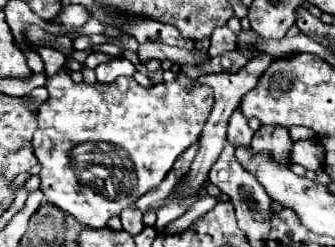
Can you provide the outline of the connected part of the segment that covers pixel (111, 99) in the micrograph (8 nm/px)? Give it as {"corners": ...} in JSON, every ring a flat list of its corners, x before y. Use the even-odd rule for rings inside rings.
{"corners":[[61,68,55,76,49,76,47,78,47,84,45,88,49,90,49,100,45,104,41,104,39,108,39,126,35,130,35,136,33,136,33,152,37,156,37,160,41,162,41,172,39,172,39,180,41,180,41,192,45,194,45,198,55,204,57,208,61,208,63,212,71,214,73,218,77,218,83,226,89,226,89,228,105,228,109,218,113,214,119,214,123,208,129,208,135,200,139,200,143,194,147,194,151,188,155,188,163,176,167,176,167,172,173,168,173,162,191,146,199,140,201,136,201,130,203,130,203,124,207,122,207,116,211,114,211,100,213,100,213,92,209,86,205,84,195,84,193,80,189,80,183,72,177,72,177,82,167,82,167,84,159,84,159,86,153,86,153,88,143,88,141,84,137,84,137,80,133,76,119,76,115,82,111,84,75,84,67,70]]}

